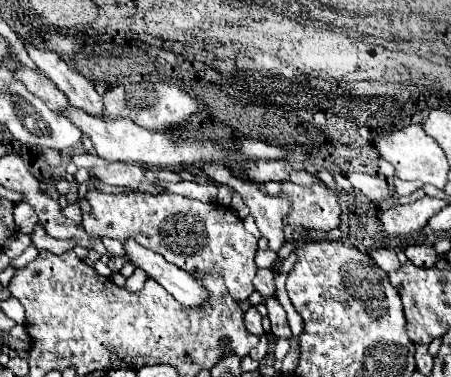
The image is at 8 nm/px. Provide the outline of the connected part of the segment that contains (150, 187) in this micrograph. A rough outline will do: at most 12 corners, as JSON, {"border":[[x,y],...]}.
{"border":[[77,154],[71,162],[101,182],[133,192],[163,194],[149,184],[139,166],[109,162],[95,154]]}

